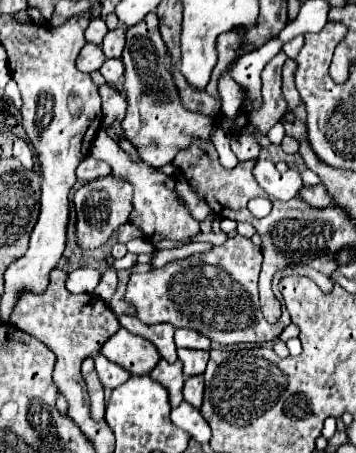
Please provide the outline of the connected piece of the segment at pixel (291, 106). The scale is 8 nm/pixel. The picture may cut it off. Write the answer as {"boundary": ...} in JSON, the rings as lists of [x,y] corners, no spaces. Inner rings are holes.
{"boundary":[[[288,59],[282,67],[282,99],[288,103],[288,113],[294,113],[302,103],[298,89],[294,87],[294,71],[296,71],[296,63],[294,59]]]}

